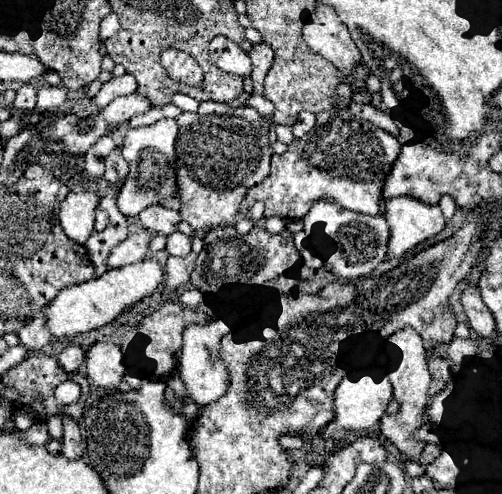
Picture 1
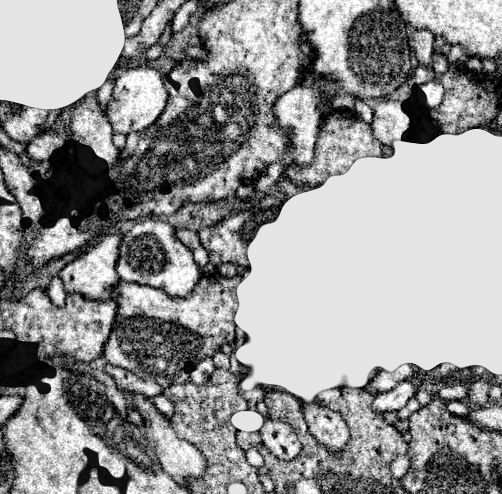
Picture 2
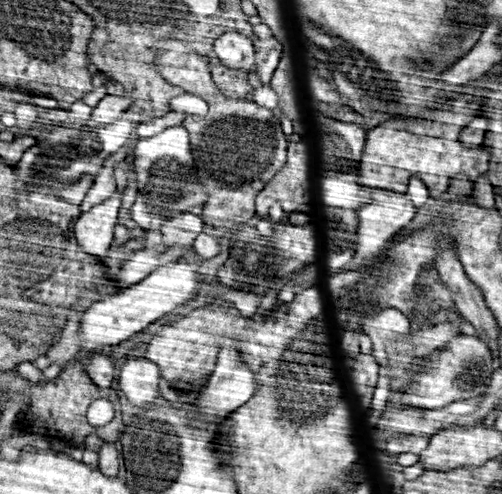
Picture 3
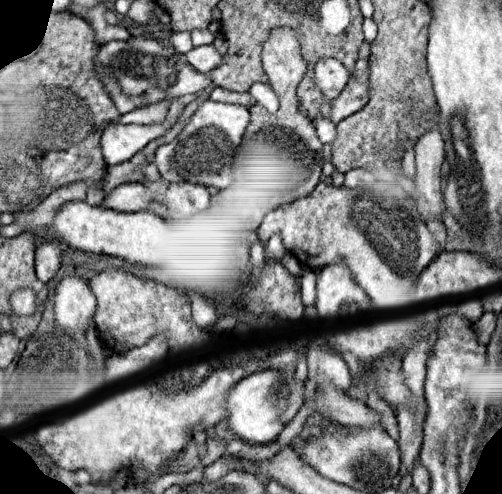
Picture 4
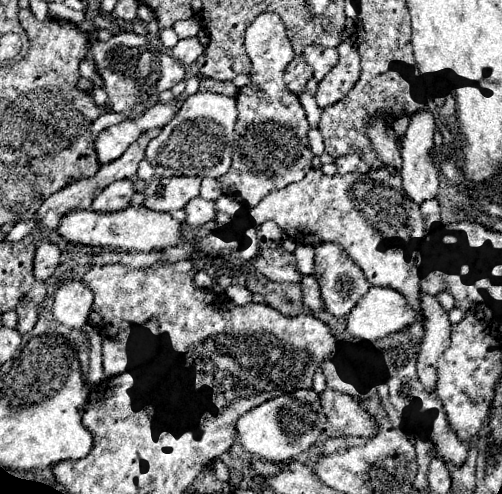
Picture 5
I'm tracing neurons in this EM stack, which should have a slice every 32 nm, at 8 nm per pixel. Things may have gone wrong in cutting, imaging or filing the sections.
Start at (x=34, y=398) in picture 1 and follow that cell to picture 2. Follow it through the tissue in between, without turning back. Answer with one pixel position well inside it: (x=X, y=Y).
(x=469, y=101)

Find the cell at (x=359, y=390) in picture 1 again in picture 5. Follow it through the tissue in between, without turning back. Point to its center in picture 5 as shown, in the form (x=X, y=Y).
(x=280, y=428)

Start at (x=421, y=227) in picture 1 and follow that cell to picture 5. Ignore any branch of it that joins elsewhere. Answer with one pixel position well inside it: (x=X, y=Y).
(x=382, y=312)

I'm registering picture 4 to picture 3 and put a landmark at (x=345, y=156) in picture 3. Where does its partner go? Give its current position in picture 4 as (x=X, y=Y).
(x=409, y=257)

